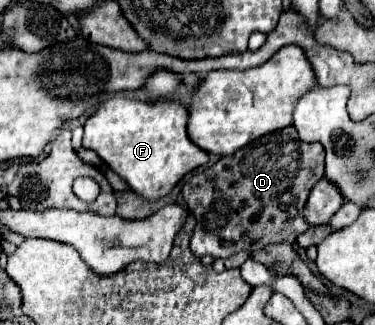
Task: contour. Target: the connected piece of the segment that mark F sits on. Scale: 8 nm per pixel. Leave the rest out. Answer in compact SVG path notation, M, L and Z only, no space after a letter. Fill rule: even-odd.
M112 96L106 100L84 124L84 148L94 150L118 176L126 178L130 188L146 200L158 200L170 194L170 190L194 168L208 162L208 152L198 148L186 132L188 108L178 100L142 102L126 96Z

